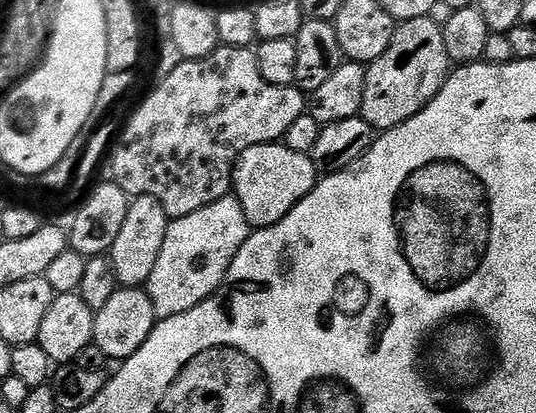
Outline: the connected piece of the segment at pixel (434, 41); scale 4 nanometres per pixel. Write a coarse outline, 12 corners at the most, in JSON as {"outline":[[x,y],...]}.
{"outline":[[429,16],[396,28],[366,66],[361,116],[375,130],[417,115],[453,63]]}

